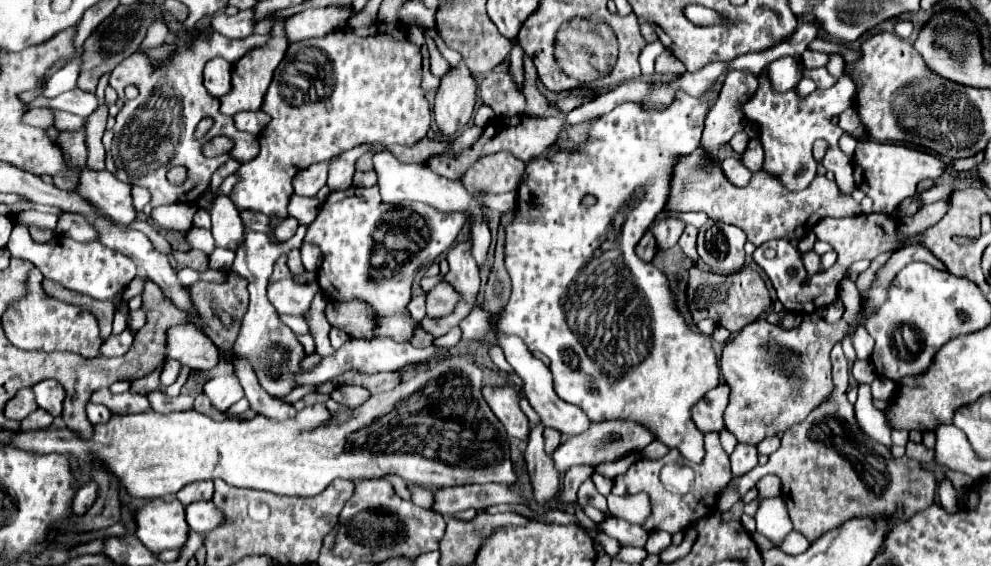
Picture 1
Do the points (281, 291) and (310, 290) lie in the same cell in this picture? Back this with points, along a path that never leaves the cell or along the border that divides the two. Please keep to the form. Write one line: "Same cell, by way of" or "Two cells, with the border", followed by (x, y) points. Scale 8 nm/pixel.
Same cell, by way of (296, 293)

